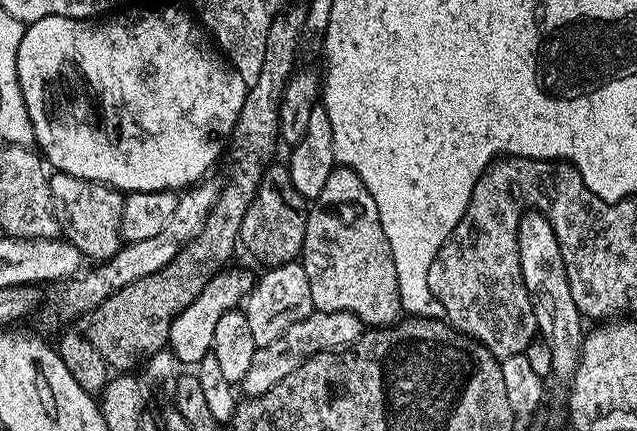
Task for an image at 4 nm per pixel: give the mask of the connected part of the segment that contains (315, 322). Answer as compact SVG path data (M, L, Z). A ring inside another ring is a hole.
M312 311L305 319L293 323L289 331L285 331L273 343L260 345L253 355L253 363L249 366L249 371L245 371L245 379L241 383L248 398L260 397L269 387L281 383L285 375L297 371L305 359L309 359L318 353L330 353L332 351L342 351L348 349L355 341L358 341L365 332L362 321L357 319L357 315L346 313L345 311L333 311L332 313L320 313Z

